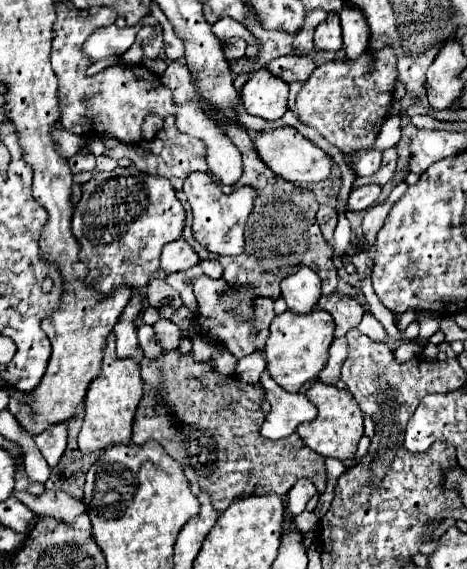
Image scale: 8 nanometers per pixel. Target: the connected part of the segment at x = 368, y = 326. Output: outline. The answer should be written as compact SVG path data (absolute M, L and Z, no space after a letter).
M365 314L365 316L363 316L363 320L361 320L361 324L357 326L357 330L359 330L361 334L367 334L373 342L383 342L383 340L387 338L385 328L383 328L371 314Z

